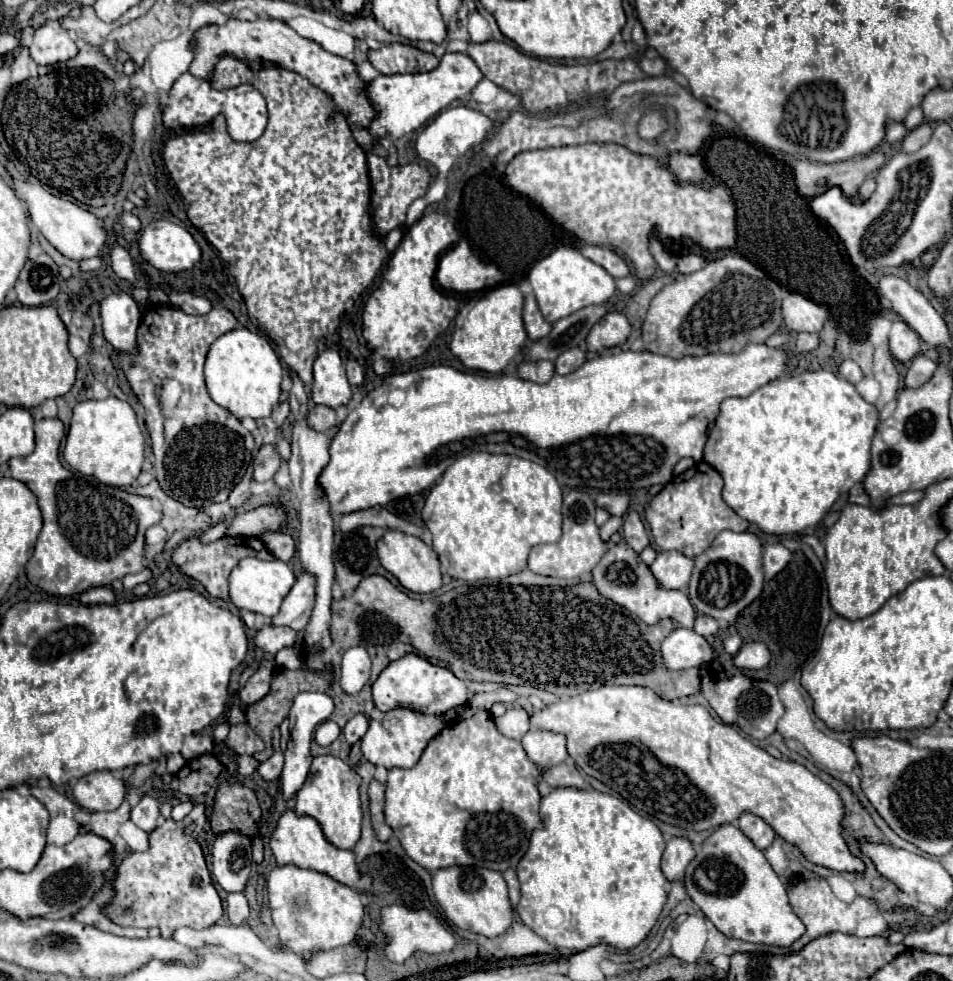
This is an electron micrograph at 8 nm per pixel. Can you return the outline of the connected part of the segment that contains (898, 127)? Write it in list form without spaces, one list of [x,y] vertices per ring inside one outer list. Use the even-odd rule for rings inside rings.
[[[889,122],[887,132],[885,132],[885,140],[889,144],[897,144],[897,142],[901,142],[905,138],[905,134],[907,134],[907,128],[905,128],[903,122]]]

